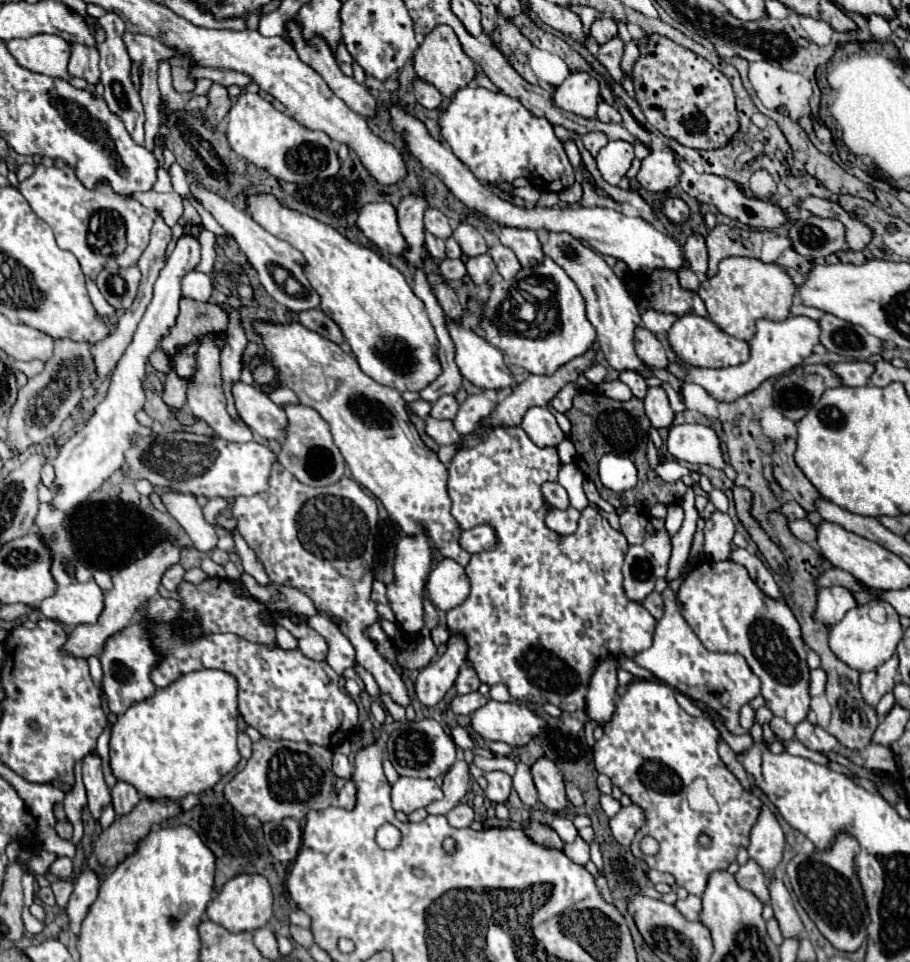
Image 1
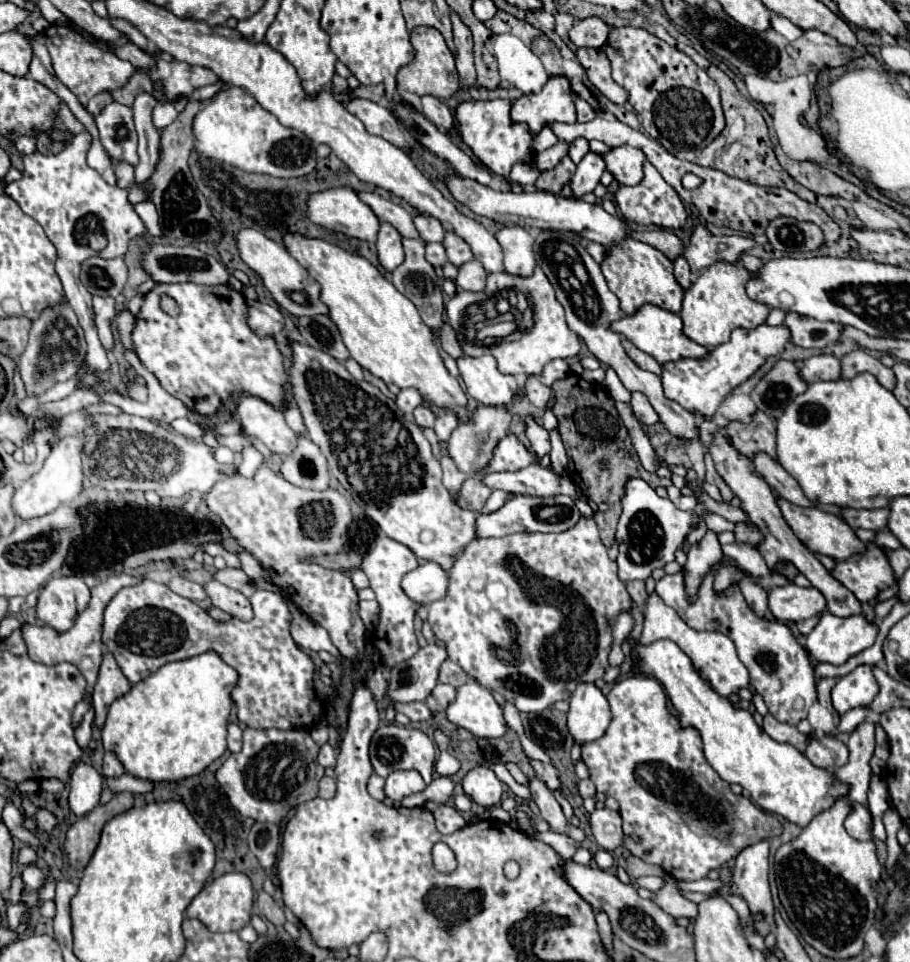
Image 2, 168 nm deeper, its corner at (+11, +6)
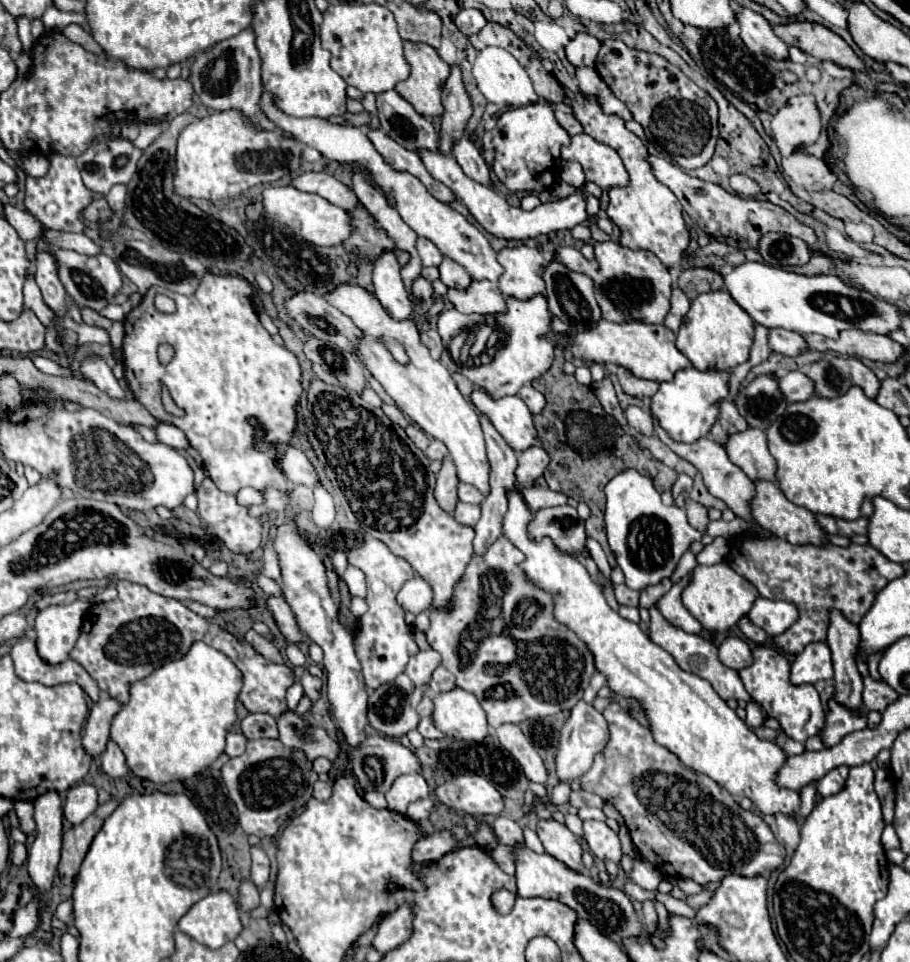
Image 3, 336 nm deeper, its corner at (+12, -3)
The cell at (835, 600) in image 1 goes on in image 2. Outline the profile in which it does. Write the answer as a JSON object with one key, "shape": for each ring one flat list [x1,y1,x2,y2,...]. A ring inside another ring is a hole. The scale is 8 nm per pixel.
{"shape":[[787,583,769,591,769,611,781,623,797,623,825,611,823,595,819,595,815,587,797,587,795,583]]}

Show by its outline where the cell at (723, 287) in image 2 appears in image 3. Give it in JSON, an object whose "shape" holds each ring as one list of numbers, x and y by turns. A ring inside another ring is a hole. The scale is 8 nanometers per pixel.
{"shape":[[726,290,704,292,692,300,688,314,678,330,676,348,700,370,716,364,718,368,734,368,748,360,750,346,754,340,754,320,734,304,734,298]]}

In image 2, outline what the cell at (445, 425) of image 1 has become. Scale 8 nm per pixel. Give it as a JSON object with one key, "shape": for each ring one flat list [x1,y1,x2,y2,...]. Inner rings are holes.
{"shape":[[441,443,443,449,443,457,441,457,441,467,443,467,443,485,449,489,453,499,459,499,459,489,463,485,465,479,469,479,467,475,463,475,461,471,455,471,455,463,451,463,451,459,447,459,447,443]]}

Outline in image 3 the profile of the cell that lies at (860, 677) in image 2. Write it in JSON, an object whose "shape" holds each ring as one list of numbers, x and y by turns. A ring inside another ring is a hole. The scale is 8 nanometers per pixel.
{"shape":[[830,698,828,714,826,714,826,730,822,732,824,744,826,746,838,744,846,734,866,728,866,720,868,720,868,712,864,704,860,704,858,712,850,712,850,708,842,708,838,700]]}

